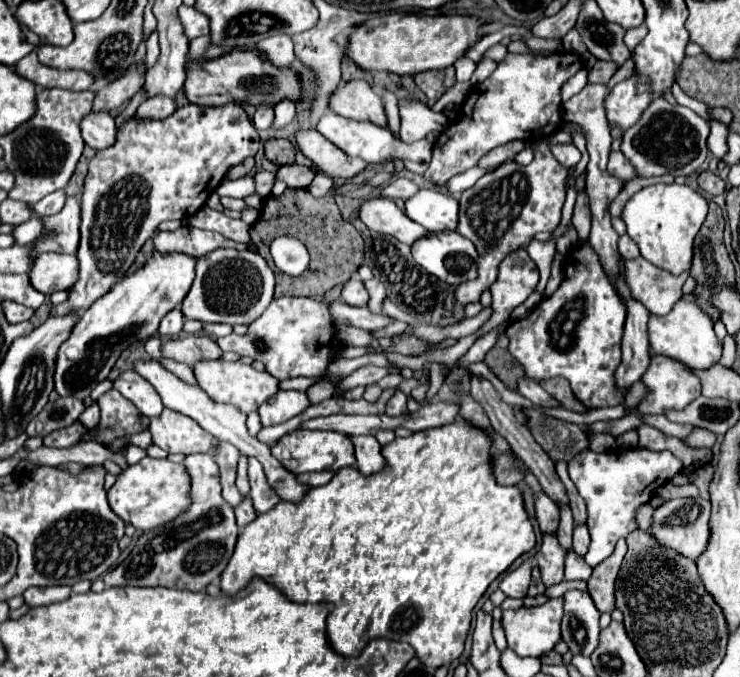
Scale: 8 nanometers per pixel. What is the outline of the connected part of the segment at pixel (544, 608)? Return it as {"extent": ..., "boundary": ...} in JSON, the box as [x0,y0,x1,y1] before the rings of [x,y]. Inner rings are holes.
{"extent":[502,597,564,657],"boundary":[[[564,597],[548,599],[538,607],[520,607],[518,611],[504,611],[502,627],[508,639],[508,647],[520,657],[542,657],[554,649],[560,641],[560,621],[564,615]]]}

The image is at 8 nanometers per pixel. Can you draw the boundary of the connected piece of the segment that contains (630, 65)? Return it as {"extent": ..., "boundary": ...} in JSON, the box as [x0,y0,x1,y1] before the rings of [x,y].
{"extent":[607,58,635,89],"boundary":[[[629,58],[614,74],[612,79],[607,83],[608,89],[612,89],[617,83],[623,81],[624,79],[628,79],[634,74],[635,71],[635,63],[632,58]]]}

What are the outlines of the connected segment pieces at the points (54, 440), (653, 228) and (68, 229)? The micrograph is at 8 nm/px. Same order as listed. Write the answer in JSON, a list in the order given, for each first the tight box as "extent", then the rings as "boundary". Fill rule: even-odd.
[{"extent":[44,421,86,447],"boundary":[[[76,421],[70,427],[64,427],[64,429],[58,429],[58,431],[50,433],[50,435],[46,435],[44,437],[44,445],[50,445],[50,447],[72,447],[82,439],[84,433],[86,433],[86,429]]]},{"extent":[622,185,708,273],"boundary":[[[650,185],[640,189],[632,195],[632,199],[624,205],[622,221],[626,223],[628,235],[640,249],[640,255],[650,263],[672,271],[682,273],[690,269],[692,249],[694,249],[694,235],[700,231],[708,213],[706,197],[690,189],[688,185]]]},{"extent":[30,193,80,259],"boundary":[[[80,193],[70,195],[64,209],[56,215],[42,217],[32,207],[32,217],[38,217],[44,225],[40,237],[34,241],[30,255],[36,259],[40,251],[56,251],[56,253],[76,253],[80,241]]]}]

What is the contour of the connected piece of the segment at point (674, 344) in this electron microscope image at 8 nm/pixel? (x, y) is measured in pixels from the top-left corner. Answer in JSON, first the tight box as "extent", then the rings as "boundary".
{"extent":[648,299,722,369],"boundary":[[[678,299],[674,309],[664,317],[650,315],[648,337],[650,337],[652,353],[674,357],[696,369],[708,369],[710,365],[716,365],[722,355],[722,345],[714,335],[712,319],[696,303],[690,303],[686,299]]]}

